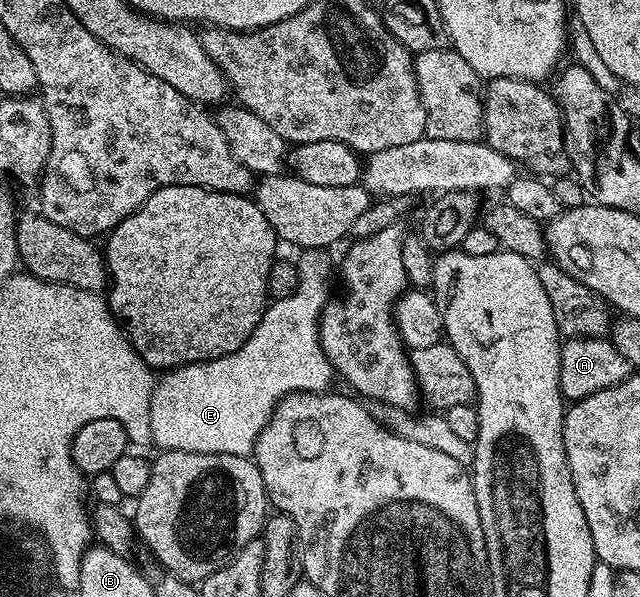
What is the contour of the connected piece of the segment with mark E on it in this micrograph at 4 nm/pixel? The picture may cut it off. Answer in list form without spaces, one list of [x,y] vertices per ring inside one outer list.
[[[305,249],[299,254],[300,261],[295,262],[296,270],[300,276],[298,287],[286,299],[275,299],[269,304],[268,308],[264,310],[258,327],[254,327],[250,339],[246,339],[246,343],[242,343],[242,347],[238,347],[238,351],[234,351],[230,355],[222,355],[218,359],[196,361],[193,365],[179,365],[177,369],[167,370],[157,380],[156,388],[152,391],[152,402],[150,403],[150,427],[152,428],[150,441],[151,444],[157,445],[157,450],[177,449],[178,451],[190,451],[191,453],[229,453],[230,455],[247,457],[255,450],[256,440],[259,439],[260,432],[268,426],[272,412],[276,410],[277,403],[283,397],[287,397],[290,393],[323,393],[331,386],[328,384],[331,383],[332,377],[334,381],[334,370],[320,346],[320,313],[330,300],[328,280],[331,279],[332,275],[334,277],[334,265],[332,269],[332,261],[327,257],[328,255],[323,249]]]

